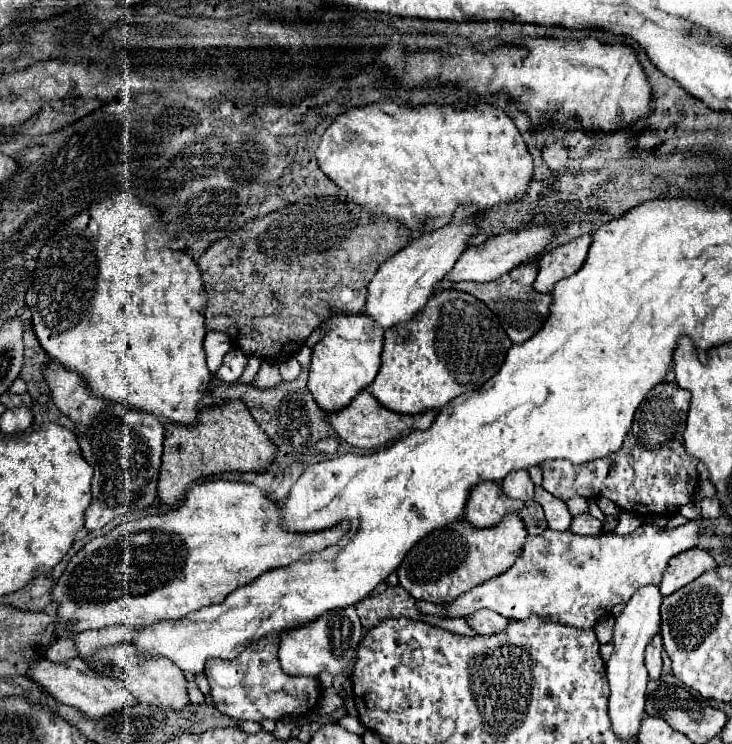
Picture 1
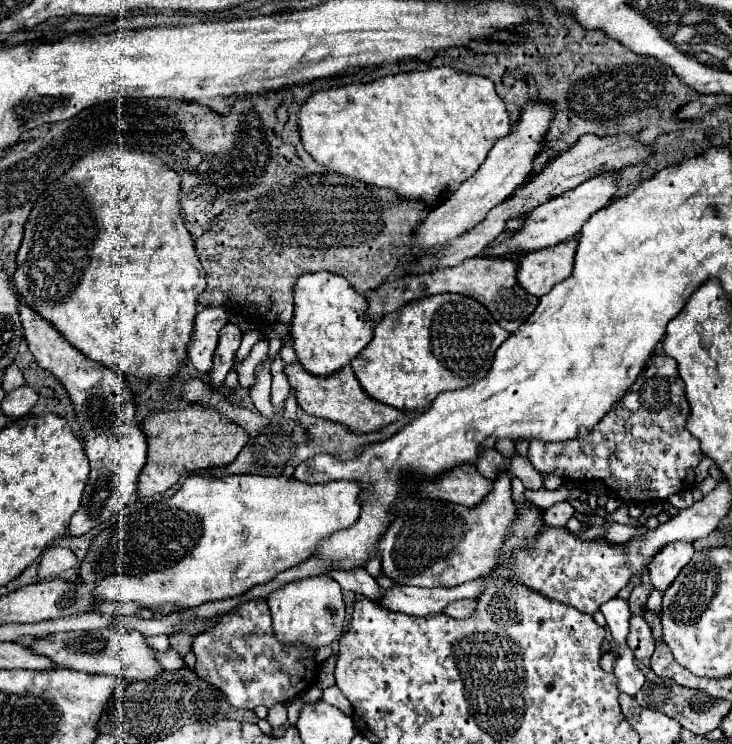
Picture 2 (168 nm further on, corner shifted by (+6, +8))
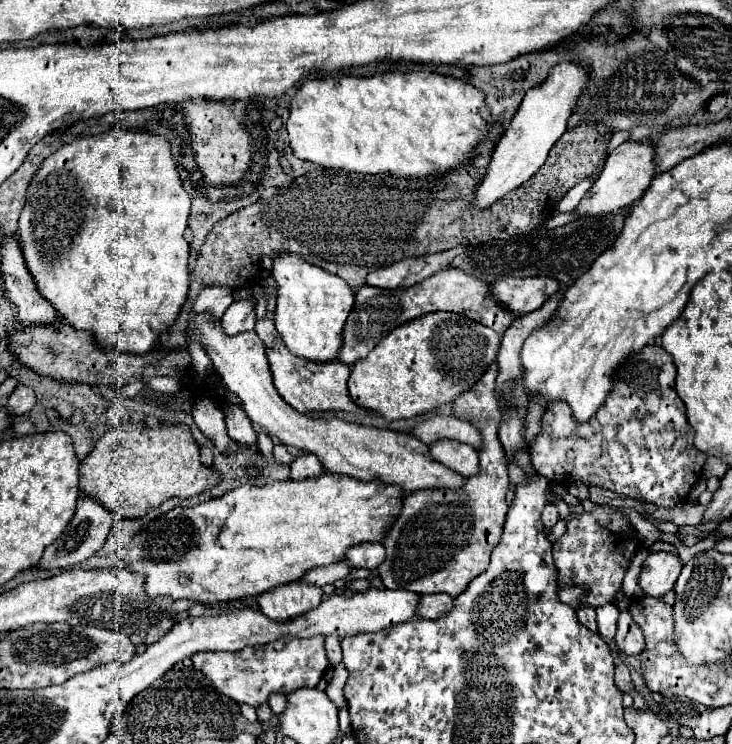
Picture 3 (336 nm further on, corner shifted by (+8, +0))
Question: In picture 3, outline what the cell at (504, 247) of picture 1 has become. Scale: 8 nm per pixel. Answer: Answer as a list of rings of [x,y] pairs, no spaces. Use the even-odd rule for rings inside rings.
[[[624,142],[620,144],[606,160],[604,170],[600,172],[598,180],[594,182],[594,186],[584,194],[584,198],[580,200],[580,204],[576,206],[574,214],[578,218],[586,218],[586,216],[602,216],[602,214],[610,214],[614,210],[626,208],[632,202],[636,202],[644,190],[650,186],[652,178],[654,178],[654,164],[652,164],[652,146],[648,142]]]

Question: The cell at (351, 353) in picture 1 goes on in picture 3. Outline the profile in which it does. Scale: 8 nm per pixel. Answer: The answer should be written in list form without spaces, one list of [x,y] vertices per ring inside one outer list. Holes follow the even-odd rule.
[[[286,252],[274,260],[272,276],[278,282],[274,322],[286,348],[294,356],[312,362],[338,360],[342,350],[342,330],[354,306],[354,292],[350,286],[340,276],[328,274],[326,270],[304,262],[300,256]]]

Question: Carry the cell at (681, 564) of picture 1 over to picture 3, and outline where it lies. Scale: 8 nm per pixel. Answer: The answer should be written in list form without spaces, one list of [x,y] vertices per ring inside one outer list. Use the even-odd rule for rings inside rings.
[[[652,552],[642,564],[638,584],[648,596],[664,596],[674,588],[680,570],[682,570],[682,564],[676,554]]]

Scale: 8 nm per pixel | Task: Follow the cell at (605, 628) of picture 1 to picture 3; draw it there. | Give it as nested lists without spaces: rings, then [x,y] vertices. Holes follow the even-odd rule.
[[[580,608],[580,610],[578,610],[578,618],[580,618],[580,622],[582,622],[588,630],[598,632],[598,626],[596,626],[596,612],[594,612],[594,608]]]

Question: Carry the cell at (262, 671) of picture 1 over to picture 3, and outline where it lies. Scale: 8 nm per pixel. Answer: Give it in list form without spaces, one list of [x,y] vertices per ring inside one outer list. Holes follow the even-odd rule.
[[[284,636],[264,646],[242,648],[238,652],[198,652],[192,656],[192,662],[194,668],[200,670],[220,694],[232,698],[238,704],[250,704],[254,708],[266,704],[270,694],[286,696],[304,686],[314,688],[328,668],[324,654],[324,636]]]

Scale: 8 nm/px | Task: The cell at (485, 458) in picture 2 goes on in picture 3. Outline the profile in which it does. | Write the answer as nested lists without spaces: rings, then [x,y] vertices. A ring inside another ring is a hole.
[[[438,440],[430,446],[430,454],[452,468],[454,472],[462,476],[478,476],[480,474],[480,460],[478,450],[468,444],[456,442],[456,440]]]

